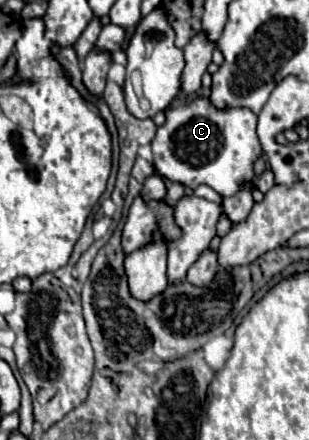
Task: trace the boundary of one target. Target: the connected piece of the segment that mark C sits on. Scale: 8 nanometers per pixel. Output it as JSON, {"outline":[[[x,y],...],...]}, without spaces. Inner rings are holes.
{"outline":[[[197,95],[195,99],[171,105],[165,117],[151,143],[157,175],[189,189],[209,185],[221,197],[233,195],[241,187],[241,181],[253,179],[253,161],[261,155],[261,145],[255,131],[257,115],[251,109],[217,109],[209,97]]]}

